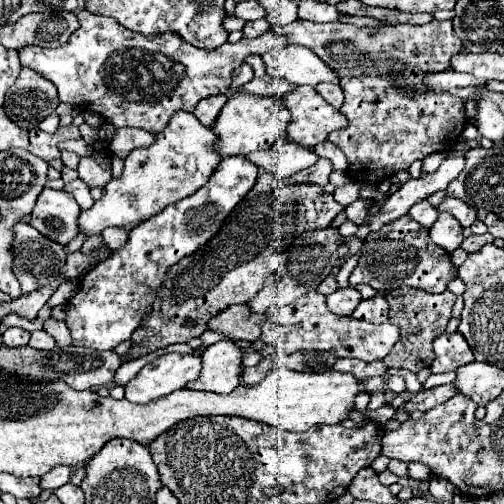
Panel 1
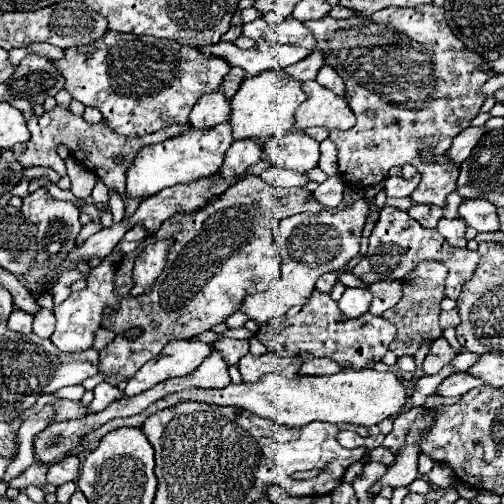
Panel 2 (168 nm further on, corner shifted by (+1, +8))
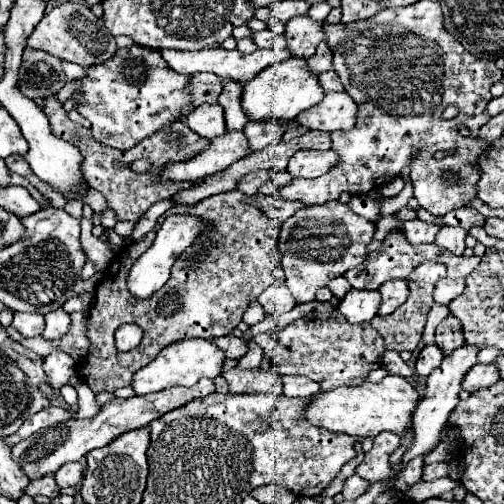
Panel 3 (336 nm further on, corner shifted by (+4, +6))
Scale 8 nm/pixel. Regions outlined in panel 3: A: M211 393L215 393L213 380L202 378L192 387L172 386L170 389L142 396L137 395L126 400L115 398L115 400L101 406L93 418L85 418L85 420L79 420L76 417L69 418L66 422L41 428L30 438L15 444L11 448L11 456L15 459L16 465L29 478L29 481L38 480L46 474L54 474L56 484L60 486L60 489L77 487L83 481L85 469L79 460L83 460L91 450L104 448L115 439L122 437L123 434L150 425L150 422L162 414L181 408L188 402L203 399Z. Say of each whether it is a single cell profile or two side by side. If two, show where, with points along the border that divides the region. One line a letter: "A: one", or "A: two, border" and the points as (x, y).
A: two, border (78, 461), (67, 461), (54, 475)

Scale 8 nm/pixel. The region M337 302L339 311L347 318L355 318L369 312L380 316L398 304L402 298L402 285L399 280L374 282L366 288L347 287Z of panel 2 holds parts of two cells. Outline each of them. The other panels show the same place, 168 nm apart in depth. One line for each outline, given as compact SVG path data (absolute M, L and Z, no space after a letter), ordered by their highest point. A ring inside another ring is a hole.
M399 280L374 282L367 287L373 297L367 312L374 316L380 316L389 308L393 308L402 298L402 285Z
M347 287L341 297L342 298L338 300L337 304L339 306L339 311L347 316L347 318L355 318L365 314L373 299L368 287Z

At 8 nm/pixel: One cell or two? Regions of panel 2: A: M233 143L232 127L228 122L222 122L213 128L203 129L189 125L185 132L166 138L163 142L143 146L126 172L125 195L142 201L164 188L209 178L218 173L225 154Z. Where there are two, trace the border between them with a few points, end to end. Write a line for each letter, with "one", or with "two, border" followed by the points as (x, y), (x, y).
A: one

